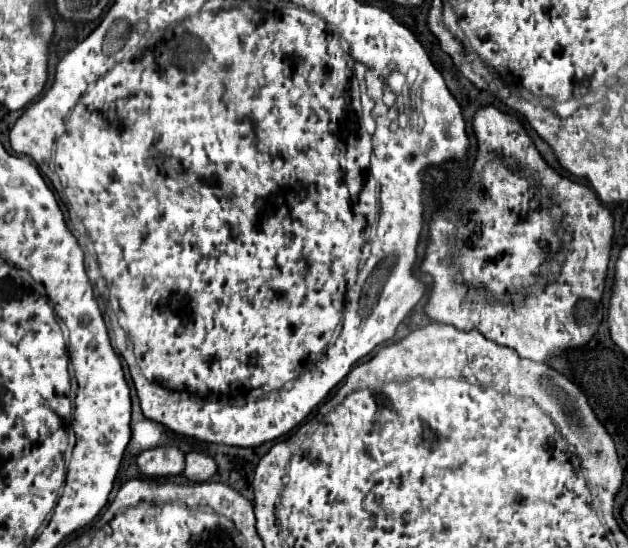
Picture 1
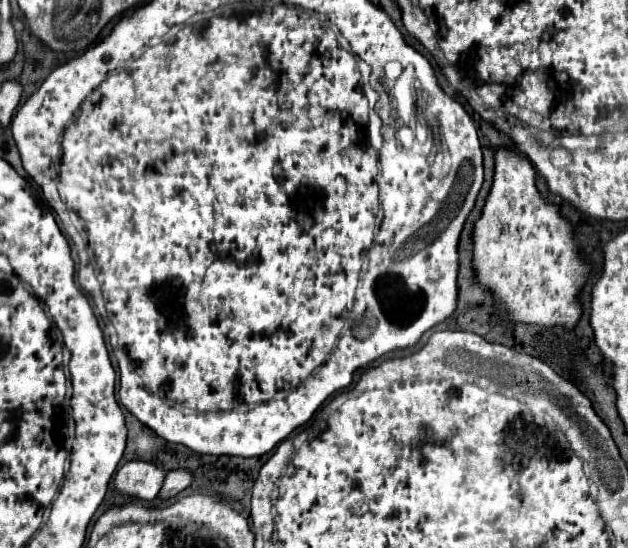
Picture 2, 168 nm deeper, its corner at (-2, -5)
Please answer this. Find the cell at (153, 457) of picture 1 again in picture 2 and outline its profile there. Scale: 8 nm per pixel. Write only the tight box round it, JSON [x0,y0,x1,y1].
[114,460,166,500]

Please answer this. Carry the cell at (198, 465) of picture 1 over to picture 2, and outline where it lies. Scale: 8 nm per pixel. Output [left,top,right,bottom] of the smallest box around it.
[158,468,194,498]

